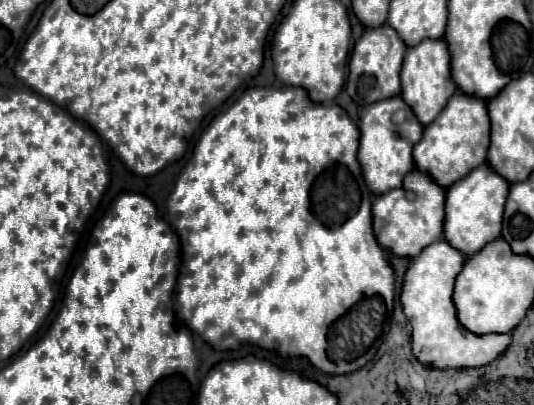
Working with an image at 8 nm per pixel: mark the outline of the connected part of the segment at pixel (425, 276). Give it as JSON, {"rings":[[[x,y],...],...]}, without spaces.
{"rings":[[[445,239],[431,243],[423,249],[417,257],[411,259],[411,265],[405,273],[401,303],[403,311],[413,327],[413,353],[419,361],[429,365],[445,367],[481,367],[499,357],[513,341],[511,333],[489,333],[489,335],[475,335],[467,331],[459,319],[457,309],[453,303],[453,285],[455,277],[463,269],[465,255],[451,247]]]}

